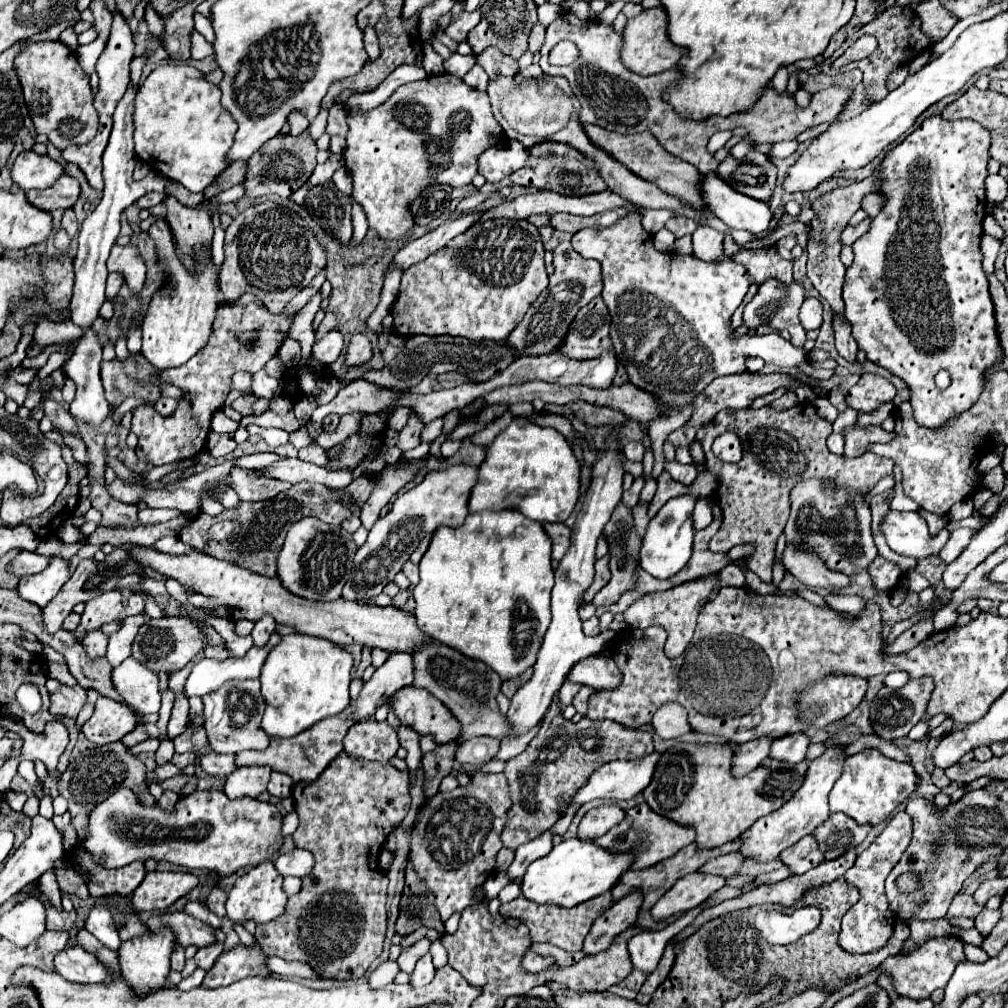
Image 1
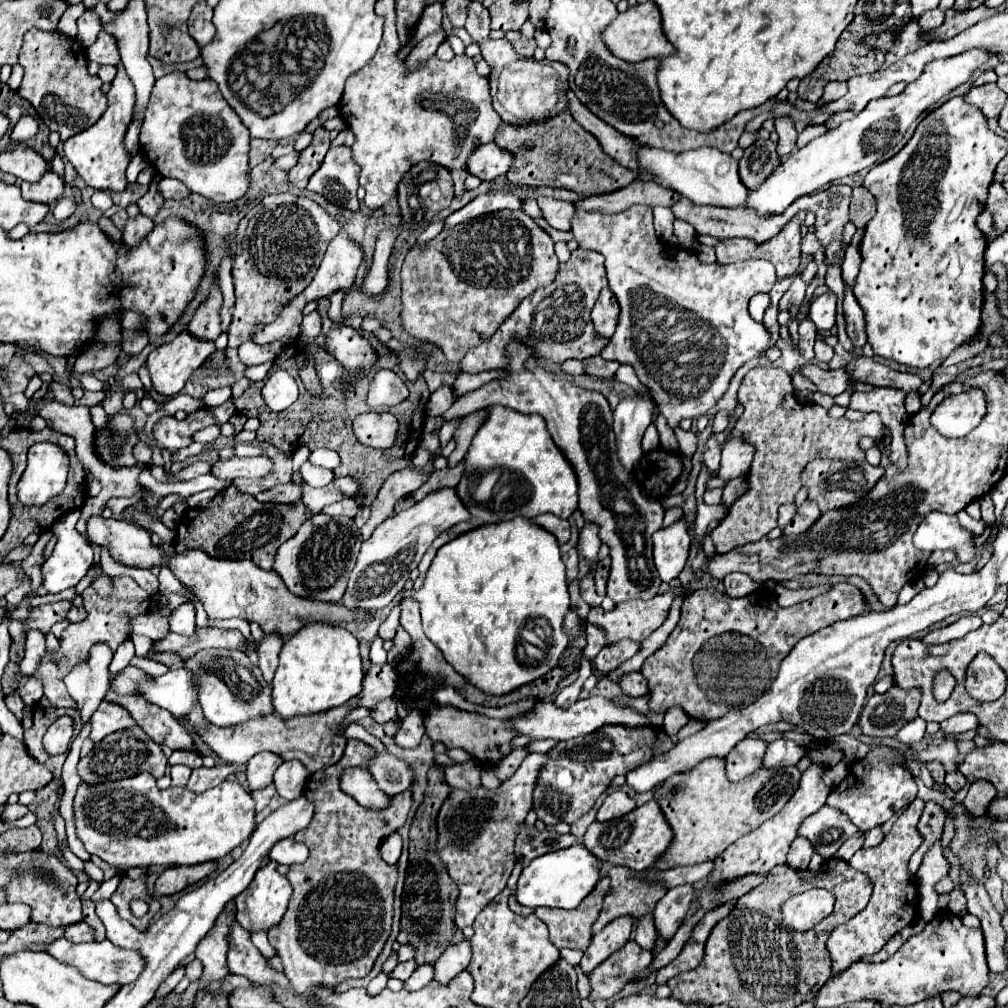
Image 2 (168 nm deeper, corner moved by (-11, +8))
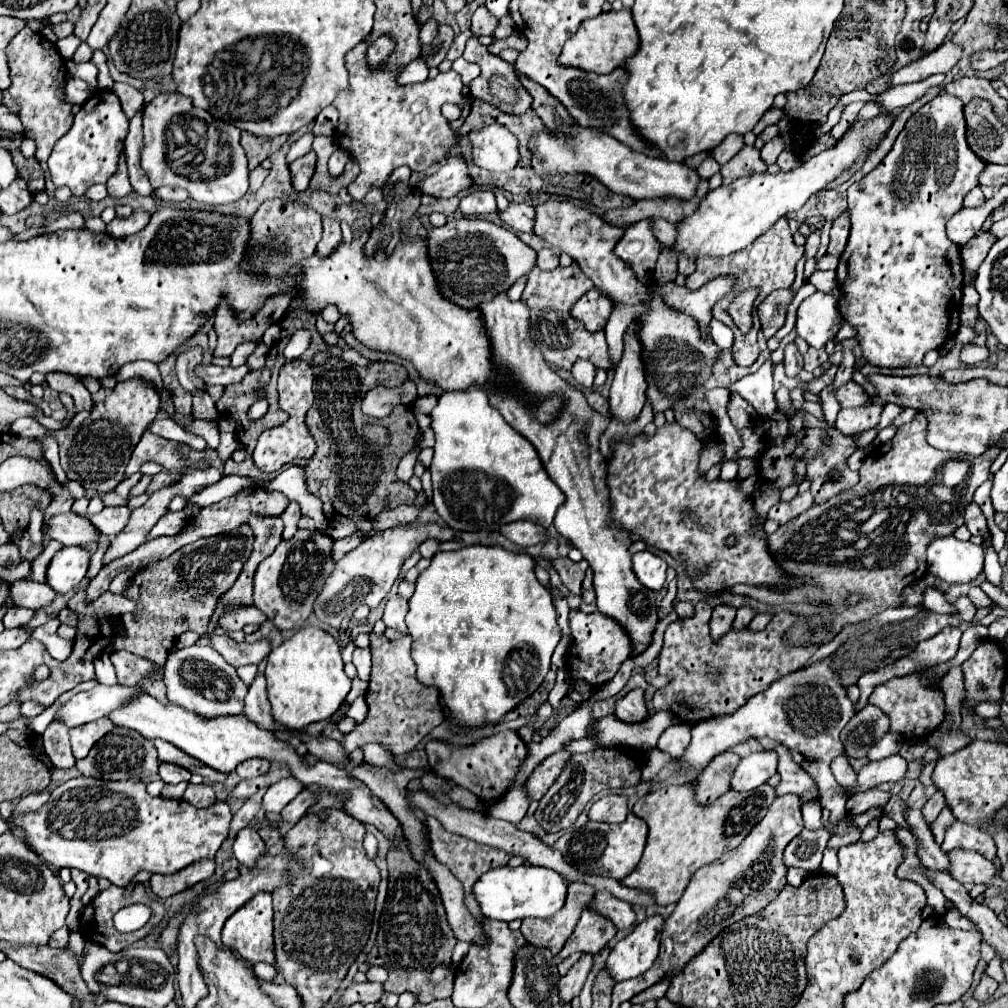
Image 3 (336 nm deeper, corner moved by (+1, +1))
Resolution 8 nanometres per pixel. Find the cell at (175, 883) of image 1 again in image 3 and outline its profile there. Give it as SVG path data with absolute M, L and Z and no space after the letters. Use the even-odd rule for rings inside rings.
M198 860L196 864L182 868L174 874L152 874L150 888L158 898L170 898L186 888L192 888L198 882L208 880L214 874L216 862L214 860Z

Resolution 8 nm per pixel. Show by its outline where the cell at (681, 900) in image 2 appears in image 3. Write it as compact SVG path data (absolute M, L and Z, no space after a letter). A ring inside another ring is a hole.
M662 916L646 918L632 930L632 934L628 934L612 948L604 968L610 972L614 982L636 978L654 964L660 946L662 924Z

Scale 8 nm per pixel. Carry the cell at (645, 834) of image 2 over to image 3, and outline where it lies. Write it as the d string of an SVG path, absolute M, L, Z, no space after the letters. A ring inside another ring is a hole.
M630 812L622 824L588 822L580 830L566 832L552 844L552 848L560 850L564 860L568 864L572 864L576 870L596 874L596 876L612 876L614 880L622 880L636 868L638 860L642 858L642 850L646 846L646 834L648 834L646 822Z

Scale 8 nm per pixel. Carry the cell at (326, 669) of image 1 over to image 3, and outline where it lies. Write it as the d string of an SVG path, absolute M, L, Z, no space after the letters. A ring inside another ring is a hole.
M314 626L298 630L292 638L274 648L268 656L264 676L274 718L294 730L330 718L352 686L352 680L344 674L344 662L336 638Z

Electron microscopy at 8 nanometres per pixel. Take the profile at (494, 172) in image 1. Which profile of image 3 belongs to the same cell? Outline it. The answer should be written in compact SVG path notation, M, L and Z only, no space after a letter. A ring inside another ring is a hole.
M454 156L440 164L434 172L430 172L424 180L416 184L422 194L434 196L434 198L452 198L460 190L468 188L472 180L468 178L468 166L462 156Z

